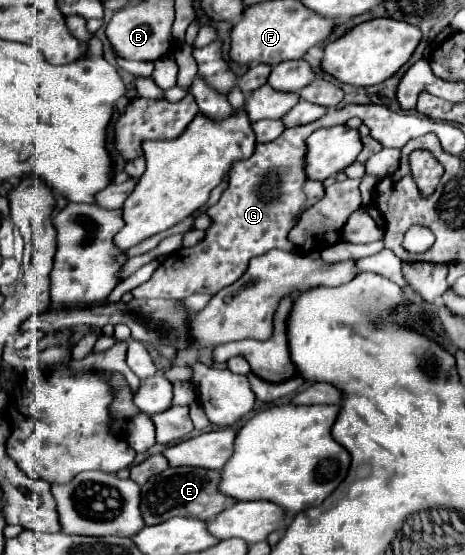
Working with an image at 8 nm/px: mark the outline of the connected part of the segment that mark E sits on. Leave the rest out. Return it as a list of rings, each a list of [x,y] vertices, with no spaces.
[[[190,466],[168,468],[162,474],[152,476],[142,486],[142,502],[140,502],[140,510],[142,510],[146,526],[162,524],[174,516],[192,516],[198,520],[214,520],[218,516],[218,512],[236,504],[236,500],[232,500],[230,496],[224,496],[218,490],[218,482],[220,482],[218,470],[190,468]]]

